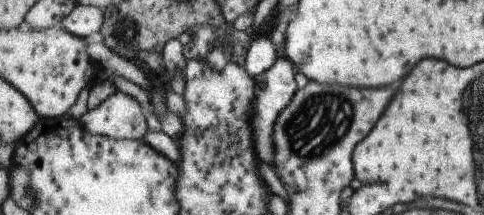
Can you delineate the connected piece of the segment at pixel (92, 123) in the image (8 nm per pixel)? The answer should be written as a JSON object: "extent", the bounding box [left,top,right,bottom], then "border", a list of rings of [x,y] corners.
{"extent":[81,91,147,140],"border":[[[119,91],[104,104],[87,111],[81,118],[89,132],[115,140],[144,140],[147,128],[147,113],[133,96]]]}

